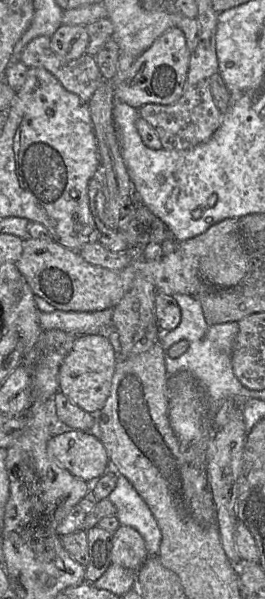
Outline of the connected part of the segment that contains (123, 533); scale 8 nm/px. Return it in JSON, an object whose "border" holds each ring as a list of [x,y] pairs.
{"border":[[[120,525],[113,533],[112,563],[138,571],[149,557],[140,533],[132,527]]]}

